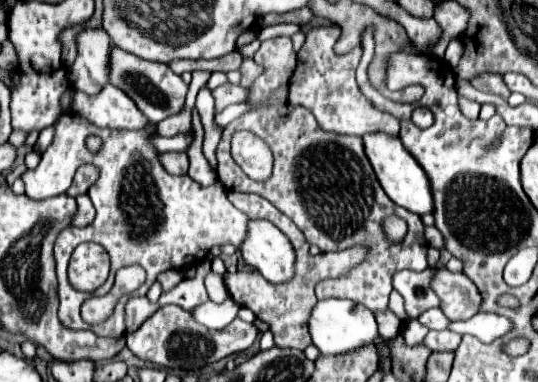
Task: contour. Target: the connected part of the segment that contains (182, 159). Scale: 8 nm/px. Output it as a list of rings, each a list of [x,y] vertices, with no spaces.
[[[160,153],[160,163],[170,175],[188,173],[188,155],[186,153]]]

